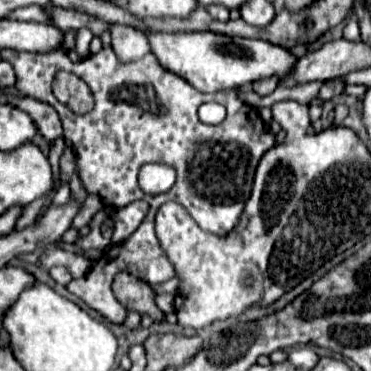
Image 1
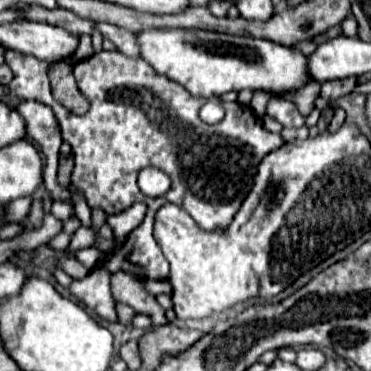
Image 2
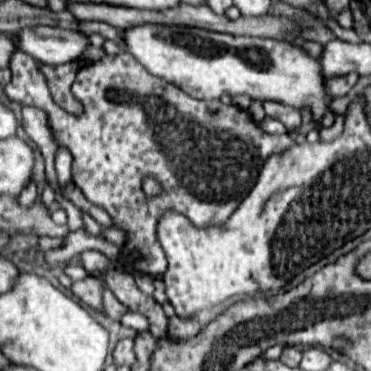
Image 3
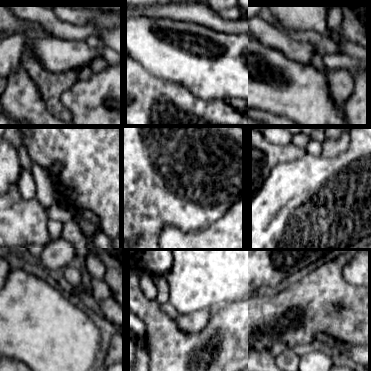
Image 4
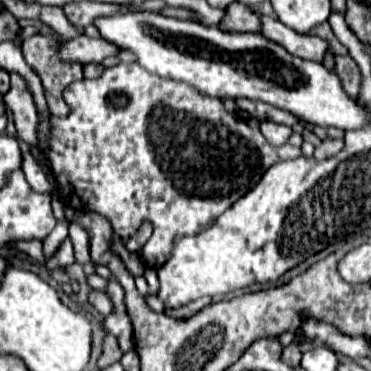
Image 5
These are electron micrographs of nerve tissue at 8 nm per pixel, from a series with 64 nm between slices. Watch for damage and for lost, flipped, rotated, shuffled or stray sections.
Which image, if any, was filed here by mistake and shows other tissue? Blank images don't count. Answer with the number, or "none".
none

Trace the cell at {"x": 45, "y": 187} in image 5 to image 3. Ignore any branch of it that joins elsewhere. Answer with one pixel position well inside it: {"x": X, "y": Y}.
{"x": 29, "y": 196}

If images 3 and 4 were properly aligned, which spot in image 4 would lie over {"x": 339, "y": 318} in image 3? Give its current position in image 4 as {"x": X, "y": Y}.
{"x": 336, "y": 321}

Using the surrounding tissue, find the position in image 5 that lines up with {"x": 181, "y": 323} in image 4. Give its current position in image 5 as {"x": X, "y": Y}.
{"x": 175, "y": 320}

